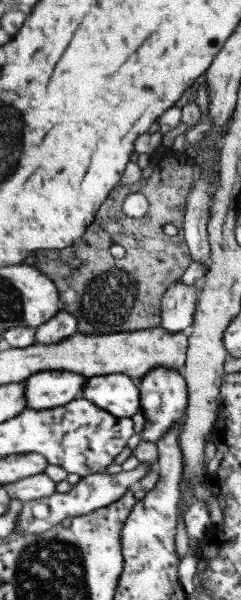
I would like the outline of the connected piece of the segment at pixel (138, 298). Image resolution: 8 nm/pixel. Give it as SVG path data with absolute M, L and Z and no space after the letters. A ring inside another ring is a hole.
M186 157L184 162L182 160L174 160L174 158L166 158L166 160L160 160L156 165L153 173L148 178L141 178L133 184L118 184L112 189L112 192L108 195L108 198L100 206L100 210L96 213L95 219L96 222L92 222L91 226L88 226L86 232L78 239L78 242L74 244L74 248L64 248L64 250L38 250L32 255L36 256L36 263L34 266L45 274L50 280L54 281L54 284L57 286L60 300L62 302L62 309L68 311L70 314L73 314L77 320L77 332L82 334L87 334L88 336L102 336L114 333L126 333L133 332L136 330L144 330L148 328L156 328L161 324L161 300L163 294L168 290L168 287L171 284L174 284L176 281L181 280L181 276L184 274L184 271L190 266L190 263L193 261L191 257L191 252L189 251L189 246L185 241L185 234L182 231L184 219L185 219L185 205L187 202L187 196L191 189L192 183L194 182L194 170L192 169L193 164L186 164ZM132 193L142 193L149 202L149 207L147 208L147 213L144 215L144 218L130 218L124 214L122 210L122 201L126 198L127 194ZM108 220L117 220L122 227L122 232L116 234L110 234L106 232L102 226L108 222ZM166 224L172 224L178 228L178 233L175 236L165 235L161 232L163 226ZM114 244L120 244L120 246L125 247L126 256L124 258L114 258L110 254L110 247Z

